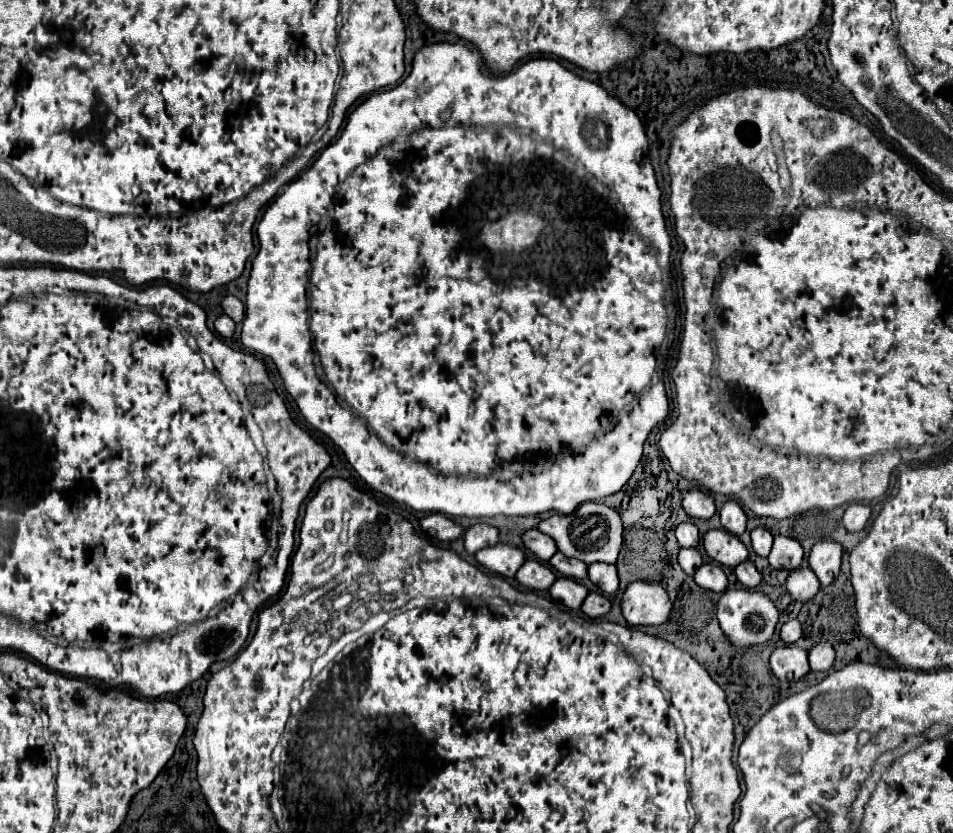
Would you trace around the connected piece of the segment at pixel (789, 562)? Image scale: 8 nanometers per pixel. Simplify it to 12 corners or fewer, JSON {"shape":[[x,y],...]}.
{"shape":[[774,536],[768,562],[776,570],[796,570],[804,548],[798,540]]}

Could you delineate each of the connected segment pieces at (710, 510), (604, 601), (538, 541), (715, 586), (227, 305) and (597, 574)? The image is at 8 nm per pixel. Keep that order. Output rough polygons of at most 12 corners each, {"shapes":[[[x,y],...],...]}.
{"shapes":[[[700,490],[682,500],[688,516],[710,520],[716,514],[714,498]],[[590,592],[582,604],[588,618],[610,612],[610,600]],[[540,530],[522,536],[524,546],[540,560],[558,552],[556,542]],[[718,564],[700,566],[698,586],[722,594],[728,578]],[[236,296],[222,300],[224,314],[242,322],[244,304]],[[614,564],[588,566],[588,578],[606,594],[618,592]]]}

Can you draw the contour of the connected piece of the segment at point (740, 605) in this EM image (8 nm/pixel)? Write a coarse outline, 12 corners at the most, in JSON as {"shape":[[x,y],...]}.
{"shape":[[726,590],[718,622],[732,646],[772,638],[778,610],[758,590]]}

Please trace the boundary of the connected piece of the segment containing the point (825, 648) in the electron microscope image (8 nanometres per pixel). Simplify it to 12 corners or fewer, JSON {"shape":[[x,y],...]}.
{"shape":[[828,642],[808,652],[810,670],[824,672],[834,664],[834,648]]}

